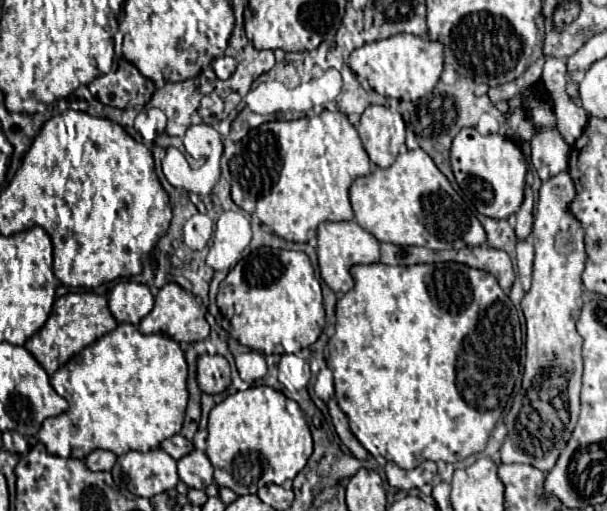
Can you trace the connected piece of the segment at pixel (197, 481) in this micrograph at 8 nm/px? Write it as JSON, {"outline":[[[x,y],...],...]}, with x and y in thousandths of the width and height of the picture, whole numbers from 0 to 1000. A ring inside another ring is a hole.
{"outline":[[[318,879],[292,902],[295,937],[311,957],[341,957],[351,945],[351,914],[341,890],[328,879]]]}

